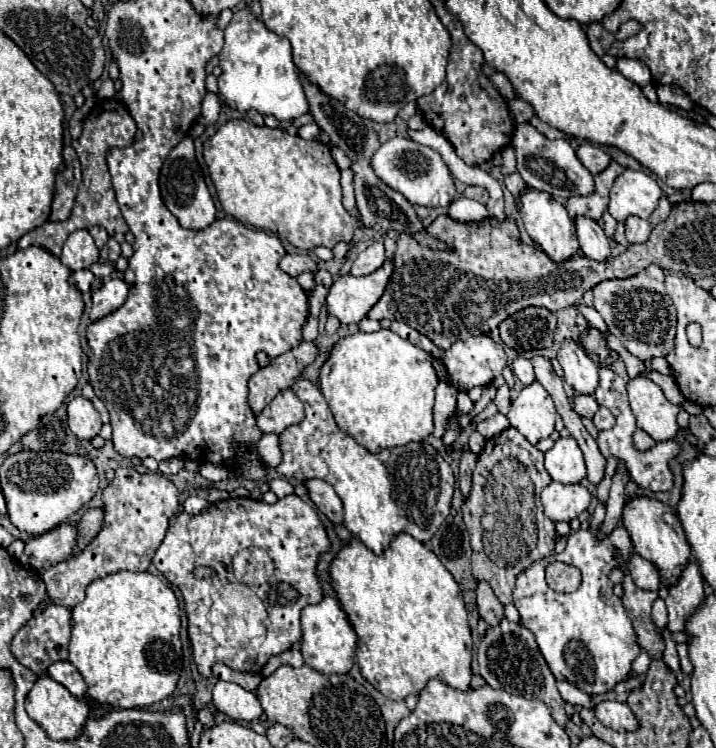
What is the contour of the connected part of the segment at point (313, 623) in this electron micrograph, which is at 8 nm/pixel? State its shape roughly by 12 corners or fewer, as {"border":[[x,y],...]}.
{"border":[[336,596],[302,610],[304,664],[354,666],[358,636]]}

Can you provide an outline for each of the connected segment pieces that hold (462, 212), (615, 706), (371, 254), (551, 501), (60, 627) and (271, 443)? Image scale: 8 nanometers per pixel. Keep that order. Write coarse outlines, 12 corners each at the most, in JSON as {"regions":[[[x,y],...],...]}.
{"regions":[[[458,198],[448,216],[458,222],[480,222],[488,218],[484,204]],[[616,700],[596,704],[596,718],[616,732],[636,732],[638,718]],[[382,242],[356,256],[352,276],[366,276],[384,264]],[[550,482],[542,490],[544,514],[574,520],[590,506],[580,484]],[[50,604],[18,630],[12,654],[38,676],[68,660],[70,608]],[[264,434],[258,452],[266,466],[276,468],[282,462],[280,438]]]}

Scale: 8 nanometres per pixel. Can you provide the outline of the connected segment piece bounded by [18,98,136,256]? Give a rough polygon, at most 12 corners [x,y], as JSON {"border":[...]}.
{"border":[[102,100],[72,142],[82,164],[74,210],[18,240],[60,256],[74,230],[128,232],[106,156],[132,146],[136,122]]}

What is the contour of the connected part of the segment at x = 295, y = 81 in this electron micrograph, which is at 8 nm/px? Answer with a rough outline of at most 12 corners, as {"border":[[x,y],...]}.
{"border":[[248,10],[224,30],[218,88],[238,112],[308,114],[290,42]]}

